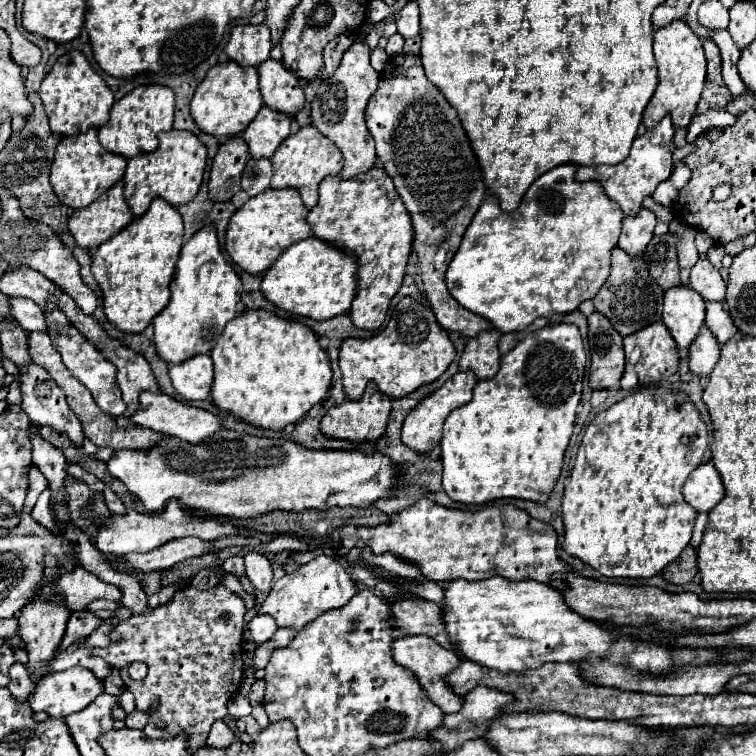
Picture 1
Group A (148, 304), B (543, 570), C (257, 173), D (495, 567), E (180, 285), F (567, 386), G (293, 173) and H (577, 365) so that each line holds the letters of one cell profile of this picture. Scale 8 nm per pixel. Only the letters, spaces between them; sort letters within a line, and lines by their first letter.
A
B D
C
E
F H
G

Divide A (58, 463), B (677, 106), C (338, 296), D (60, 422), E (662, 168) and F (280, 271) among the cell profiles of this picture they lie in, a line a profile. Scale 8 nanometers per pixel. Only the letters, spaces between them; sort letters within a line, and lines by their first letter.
A
B
C F
D
E

